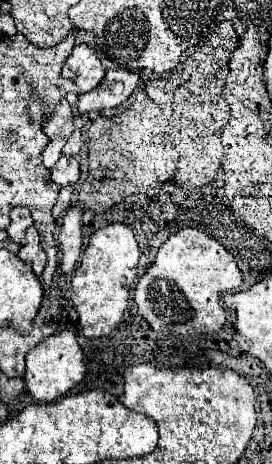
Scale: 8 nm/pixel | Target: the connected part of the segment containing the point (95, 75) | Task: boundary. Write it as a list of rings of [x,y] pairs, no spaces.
[[[79,44],[73,48],[71,56],[67,58],[61,76],[73,80],[79,92],[83,94],[93,90],[101,82],[101,78],[105,76],[105,70],[95,50],[91,50],[87,44]]]

